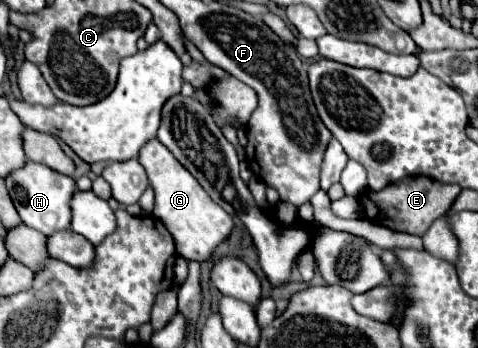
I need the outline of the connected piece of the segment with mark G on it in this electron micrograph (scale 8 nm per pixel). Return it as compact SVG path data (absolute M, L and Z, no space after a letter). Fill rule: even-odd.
M151 138L147 144L143 144L137 160L145 168L149 184L155 190L153 216L159 218L171 232L177 246L177 254L183 256L185 260L205 262L209 254L215 250L215 246L229 236L233 226L231 216L223 208L219 208L207 196L207 192L203 192L203 188L191 176L191 172L185 170L179 164L179 160L175 160L175 156L157 138Z

